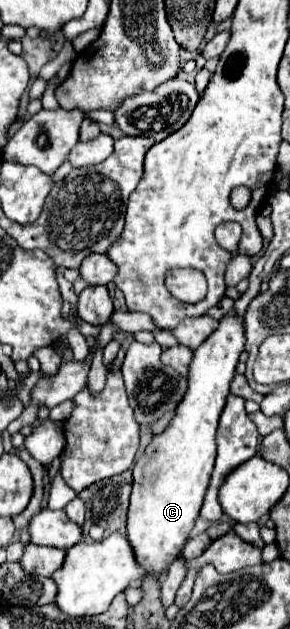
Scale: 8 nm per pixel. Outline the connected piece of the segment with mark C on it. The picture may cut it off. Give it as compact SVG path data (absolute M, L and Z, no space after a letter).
M229 312L221 322L219 328L195 350L193 362L189 366L189 388L183 396L183 400L177 406L177 412L169 426L151 438L147 444L145 452L135 460L133 466L133 492L131 492L131 504L127 512L127 540L133 548L135 560L139 566L145 570L147 576L155 576L157 580L167 574L171 564L183 556L183 548L191 536L191 530L195 526L195 520L199 518L209 480L213 474L215 466L215 454L217 454L217 426L219 426L219 416L223 412L225 400L229 396L229 384L235 376L235 366L239 360L239 354L243 352L245 346L245 334L243 334L243 322L241 316L235 316Z

